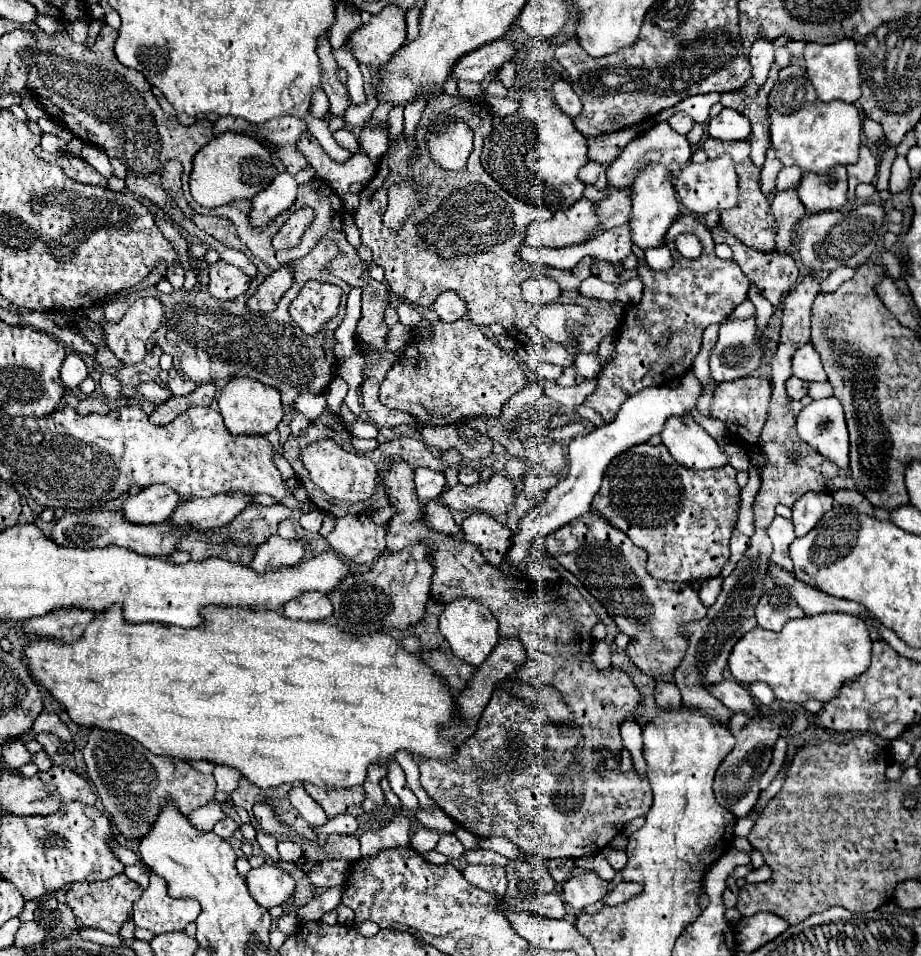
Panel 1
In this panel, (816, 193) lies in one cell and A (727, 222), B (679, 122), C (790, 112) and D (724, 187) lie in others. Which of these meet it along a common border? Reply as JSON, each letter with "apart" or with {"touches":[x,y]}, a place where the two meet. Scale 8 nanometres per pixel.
{"A":"apart","B":"apart","C":{"touches":[824,171]},"D":"apart"}

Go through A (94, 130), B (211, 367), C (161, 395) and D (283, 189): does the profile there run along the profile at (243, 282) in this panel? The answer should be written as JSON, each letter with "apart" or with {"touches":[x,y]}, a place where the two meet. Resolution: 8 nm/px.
{"A":{"touches":[236,267]},"B":{"touches":[216,296]},"C":"apart","D":"apart"}

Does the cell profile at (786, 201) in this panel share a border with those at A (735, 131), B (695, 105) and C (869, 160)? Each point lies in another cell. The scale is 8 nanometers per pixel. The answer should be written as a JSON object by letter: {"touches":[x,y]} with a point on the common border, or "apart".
{"A":"apart","B":"apart","C":"apart"}

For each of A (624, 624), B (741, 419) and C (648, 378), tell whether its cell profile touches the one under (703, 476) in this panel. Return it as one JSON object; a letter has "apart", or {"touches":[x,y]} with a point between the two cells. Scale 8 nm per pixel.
{"A":{"touches":[638,547]},"B":"apart","C":"apart"}

